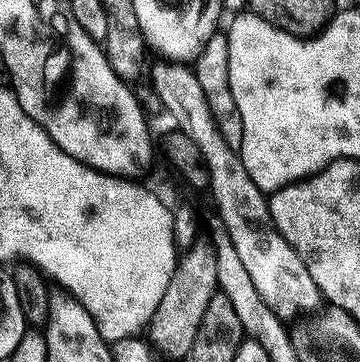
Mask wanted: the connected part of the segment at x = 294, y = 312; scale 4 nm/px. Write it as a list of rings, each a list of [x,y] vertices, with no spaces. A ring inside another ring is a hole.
[[[221,153],[214,159],[216,168],[213,166],[210,171],[210,192],[216,202],[216,211],[224,222],[221,223],[222,230],[228,234],[230,241],[234,241],[234,250],[238,252],[246,273],[250,273],[254,280],[262,301],[266,301],[274,314],[285,321],[311,316],[315,312],[312,310],[322,303],[322,296],[314,277],[310,277],[304,256],[298,254],[272,224],[268,199],[260,197],[262,199],[256,203],[256,195],[261,194],[261,189],[254,185],[250,173],[239,158]],[[255,207],[257,211],[252,211]]]

